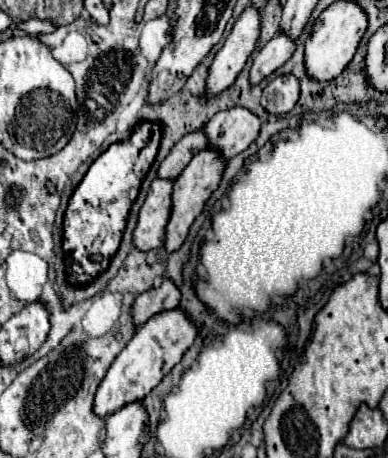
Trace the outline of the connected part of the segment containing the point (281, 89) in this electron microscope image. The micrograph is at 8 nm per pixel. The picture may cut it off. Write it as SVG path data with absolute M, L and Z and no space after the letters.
M294 74L276 76L262 92L262 106L270 114L284 114L294 108L300 96L300 82Z

